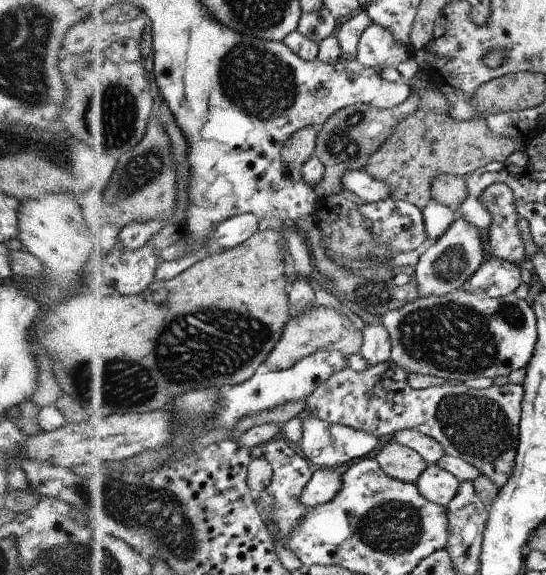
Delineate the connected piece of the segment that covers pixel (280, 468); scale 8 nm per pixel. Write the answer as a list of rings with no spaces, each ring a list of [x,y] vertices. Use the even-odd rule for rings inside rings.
[[[284,437],[274,439],[272,442],[264,445],[263,448],[264,455],[262,457],[267,458],[275,468],[275,478],[271,487],[266,491],[266,495],[258,498],[258,501],[261,502],[260,509],[264,517],[267,517],[268,514],[268,517],[272,517],[276,521],[280,529],[278,537],[284,537],[282,542],[287,549],[291,549],[289,540],[293,530],[310,511],[301,503],[301,496],[312,482],[315,473],[312,471],[312,465],[310,465],[308,458],[304,456],[303,451]]]

